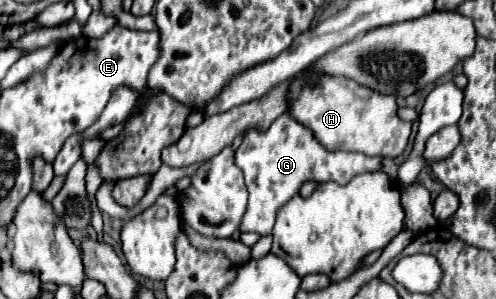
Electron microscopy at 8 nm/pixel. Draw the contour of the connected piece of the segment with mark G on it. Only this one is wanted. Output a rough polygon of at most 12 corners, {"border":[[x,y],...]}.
{"border":[[288,112],[246,132],[240,232],[272,234],[302,182],[348,184],[382,158],[330,152]]}

